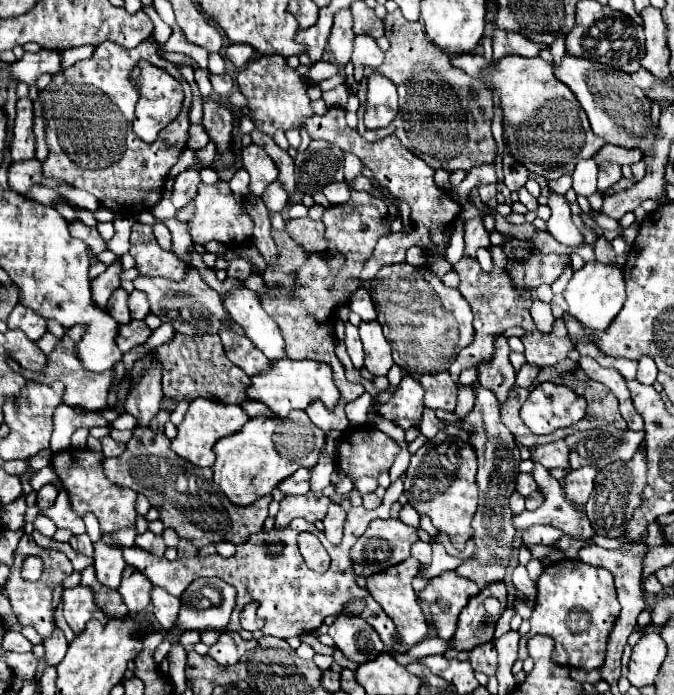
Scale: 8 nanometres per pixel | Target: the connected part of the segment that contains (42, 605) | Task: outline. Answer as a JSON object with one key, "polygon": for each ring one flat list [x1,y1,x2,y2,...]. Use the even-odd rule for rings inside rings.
{"polygon":[[16,552,12,574,8,584,4,586,4,594,8,596,12,610,22,626,32,626,42,638,48,638,54,630,52,616,52,588,42,586,40,582,28,582,20,576,24,558]]}

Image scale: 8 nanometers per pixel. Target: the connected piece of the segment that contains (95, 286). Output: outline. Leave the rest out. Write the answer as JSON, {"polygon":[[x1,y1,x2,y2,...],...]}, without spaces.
{"polygon":[[120,258,108,266,98,278,92,280,92,298,98,302,98,306,104,310,108,298,116,288,120,288,120,274,122,274,122,262]]}

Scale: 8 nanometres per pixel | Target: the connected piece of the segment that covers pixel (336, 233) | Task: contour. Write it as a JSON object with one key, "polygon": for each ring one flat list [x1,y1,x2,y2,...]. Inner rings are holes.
{"polygon":[[350,190,350,200,346,204,326,208,326,212,322,216,322,222,326,226,328,248,324,252,316,254,316,260,326,262,328,256,340,254,340,256,344,256,346,262,362,262,362,264,366,264,366,260,374,252,374,246,376,246,378,238,390,234,390,226,384,224,386,216,388,216,388,210,386,210,384,198,374,198,368,192]]}

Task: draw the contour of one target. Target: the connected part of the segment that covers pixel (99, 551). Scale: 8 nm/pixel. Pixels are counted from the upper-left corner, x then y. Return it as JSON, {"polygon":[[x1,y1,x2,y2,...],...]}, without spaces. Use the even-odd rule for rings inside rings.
{"polygon":[[102,540,94,542,94,568,96,578,102,586,108,586,116,590,122,580,122,572,126,568,126,562,122,558,122,550,106,546]]}

